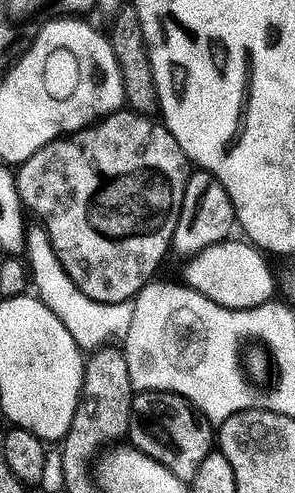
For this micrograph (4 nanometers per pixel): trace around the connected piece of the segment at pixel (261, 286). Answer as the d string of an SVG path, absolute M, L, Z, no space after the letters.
M247 241L235 242L218 243L194 256L188 262L191 264L187 267L185 283L225 309L252 311L276 298L277 271L275 275L272 260L258 247Z

